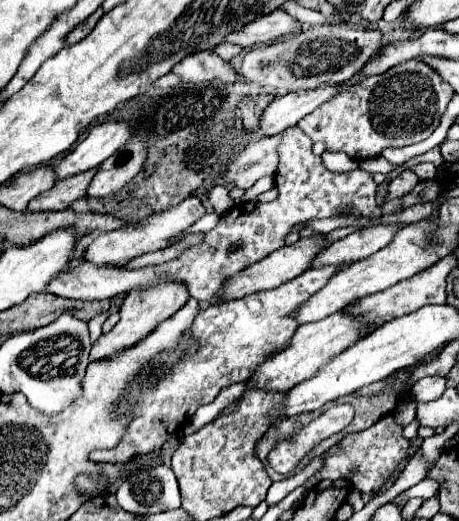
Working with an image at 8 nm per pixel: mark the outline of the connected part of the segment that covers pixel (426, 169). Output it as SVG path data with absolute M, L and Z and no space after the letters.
M429 162L415 165L411 170L418 176L419 181L433 180L436 176L436 167Z

